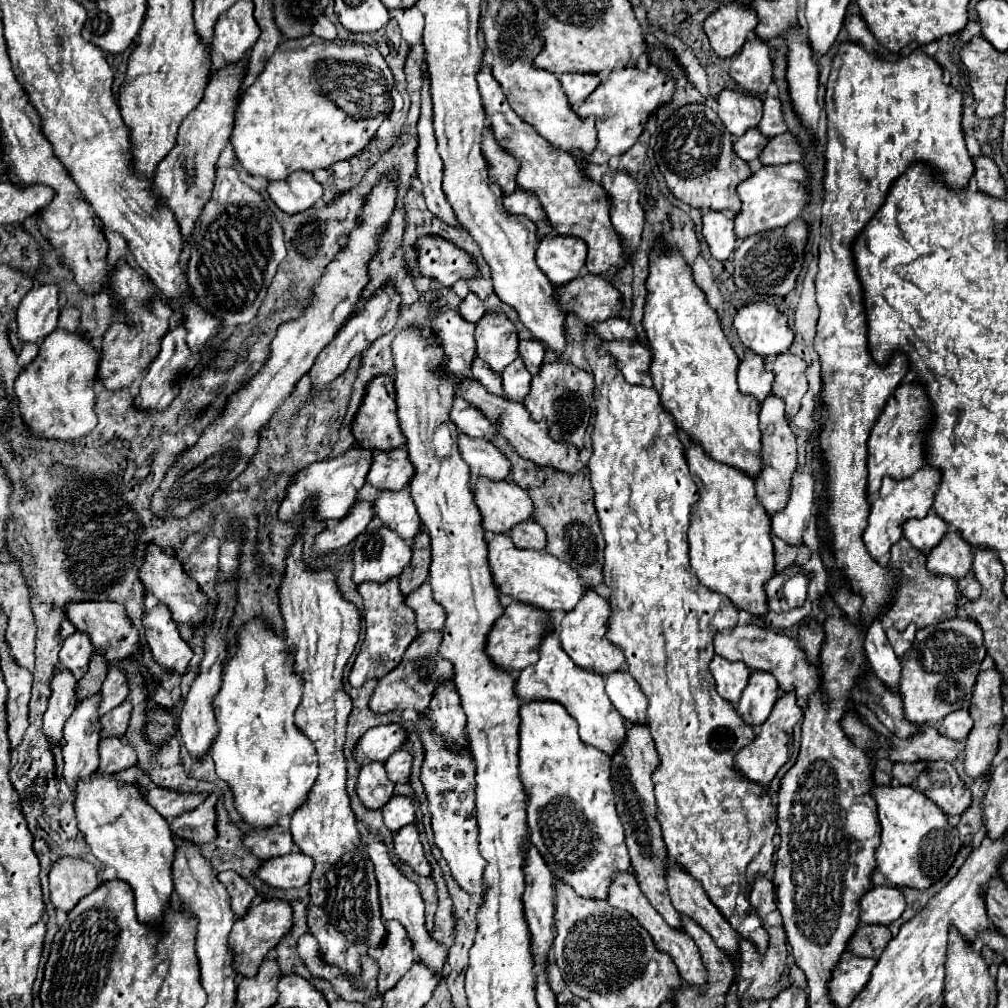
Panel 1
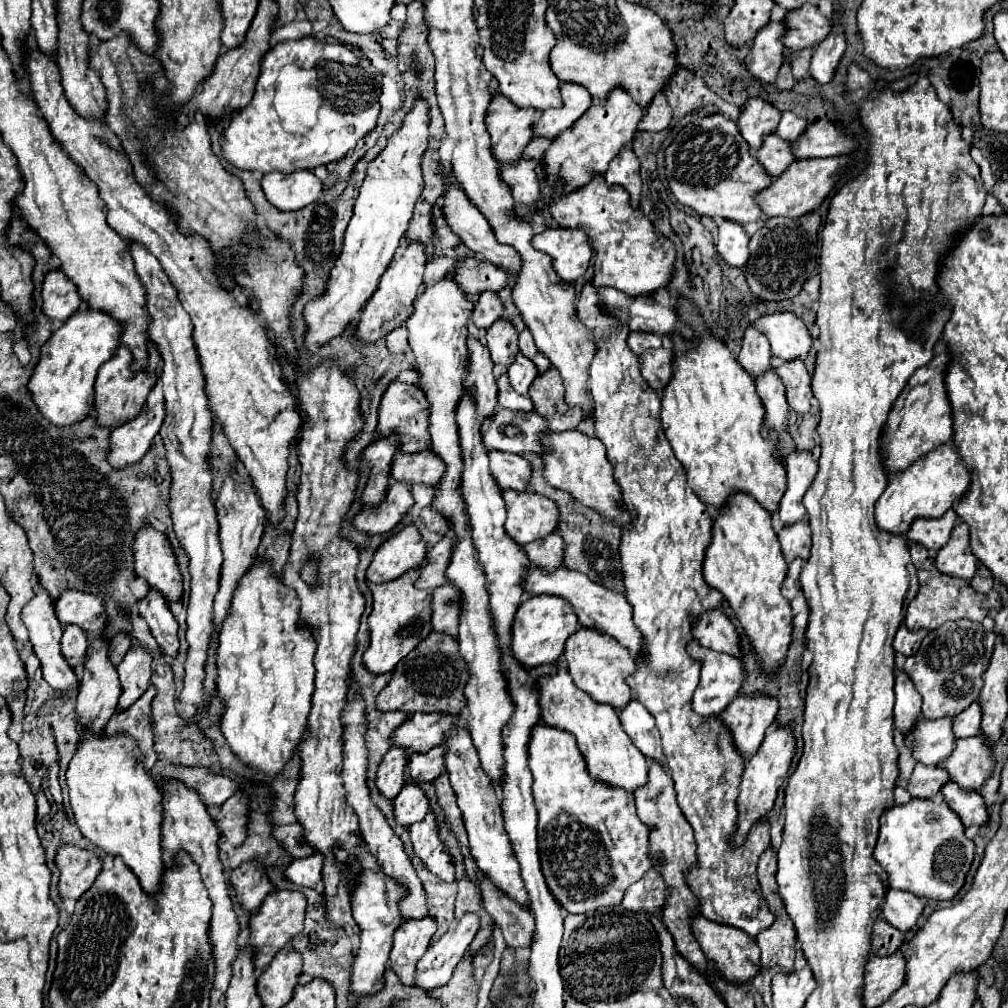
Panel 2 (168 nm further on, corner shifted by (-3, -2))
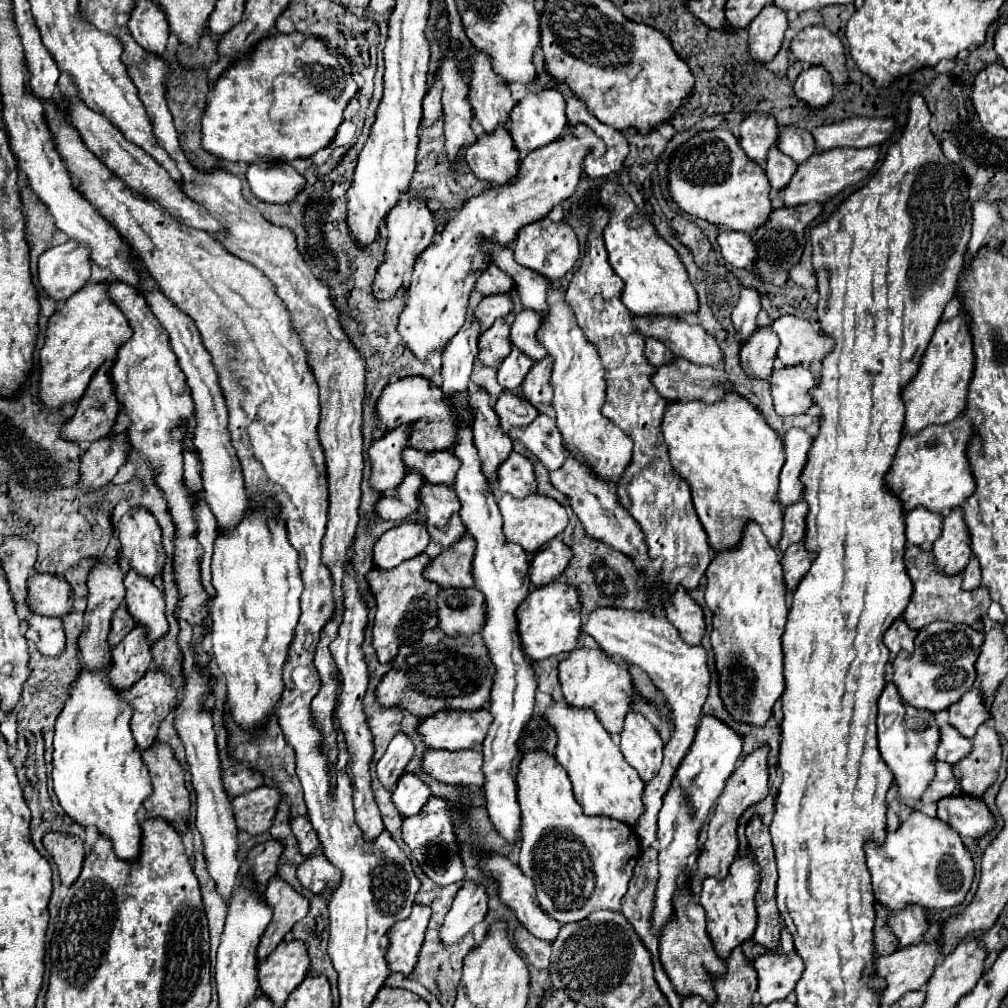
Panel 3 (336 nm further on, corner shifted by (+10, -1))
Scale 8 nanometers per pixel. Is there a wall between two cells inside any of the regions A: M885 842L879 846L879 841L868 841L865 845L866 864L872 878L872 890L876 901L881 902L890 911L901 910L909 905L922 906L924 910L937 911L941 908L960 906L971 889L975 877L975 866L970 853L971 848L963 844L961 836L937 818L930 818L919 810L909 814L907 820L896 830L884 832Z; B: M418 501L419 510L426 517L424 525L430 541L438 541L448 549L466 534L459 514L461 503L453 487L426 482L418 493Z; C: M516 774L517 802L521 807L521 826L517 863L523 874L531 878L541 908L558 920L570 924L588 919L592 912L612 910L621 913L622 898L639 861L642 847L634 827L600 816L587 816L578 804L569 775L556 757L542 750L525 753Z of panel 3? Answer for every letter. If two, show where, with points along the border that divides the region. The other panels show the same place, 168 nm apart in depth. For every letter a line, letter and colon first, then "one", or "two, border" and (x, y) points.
A: one
B: one
C: one

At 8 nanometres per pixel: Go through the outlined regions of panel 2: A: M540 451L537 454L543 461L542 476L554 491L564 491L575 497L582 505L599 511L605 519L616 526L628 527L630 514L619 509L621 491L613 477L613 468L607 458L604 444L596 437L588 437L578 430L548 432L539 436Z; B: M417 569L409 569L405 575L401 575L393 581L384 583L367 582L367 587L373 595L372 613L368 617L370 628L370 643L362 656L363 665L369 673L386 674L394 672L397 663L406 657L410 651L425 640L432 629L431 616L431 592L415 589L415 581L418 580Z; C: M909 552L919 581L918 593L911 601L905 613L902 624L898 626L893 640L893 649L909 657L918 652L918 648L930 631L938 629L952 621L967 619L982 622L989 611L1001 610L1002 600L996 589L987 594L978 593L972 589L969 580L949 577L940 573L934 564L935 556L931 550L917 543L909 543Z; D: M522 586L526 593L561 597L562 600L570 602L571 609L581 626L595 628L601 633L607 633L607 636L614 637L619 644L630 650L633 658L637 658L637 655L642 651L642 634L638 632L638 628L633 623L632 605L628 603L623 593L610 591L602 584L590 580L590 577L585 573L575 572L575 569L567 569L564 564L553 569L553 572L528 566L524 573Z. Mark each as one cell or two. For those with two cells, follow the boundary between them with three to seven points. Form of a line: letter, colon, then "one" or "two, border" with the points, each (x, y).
A: one
B: one
C: two, border (902, 622), (909, 630), (926, 628), (929, 631)
D: one

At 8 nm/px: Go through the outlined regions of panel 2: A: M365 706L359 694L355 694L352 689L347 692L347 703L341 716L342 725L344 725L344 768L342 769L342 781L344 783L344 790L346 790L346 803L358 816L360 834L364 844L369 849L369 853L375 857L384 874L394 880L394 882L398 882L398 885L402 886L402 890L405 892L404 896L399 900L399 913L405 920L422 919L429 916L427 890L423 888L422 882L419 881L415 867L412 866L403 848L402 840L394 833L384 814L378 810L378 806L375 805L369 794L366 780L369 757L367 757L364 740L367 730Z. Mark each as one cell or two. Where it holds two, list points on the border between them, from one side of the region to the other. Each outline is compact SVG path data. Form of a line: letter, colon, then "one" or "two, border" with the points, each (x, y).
A: one

